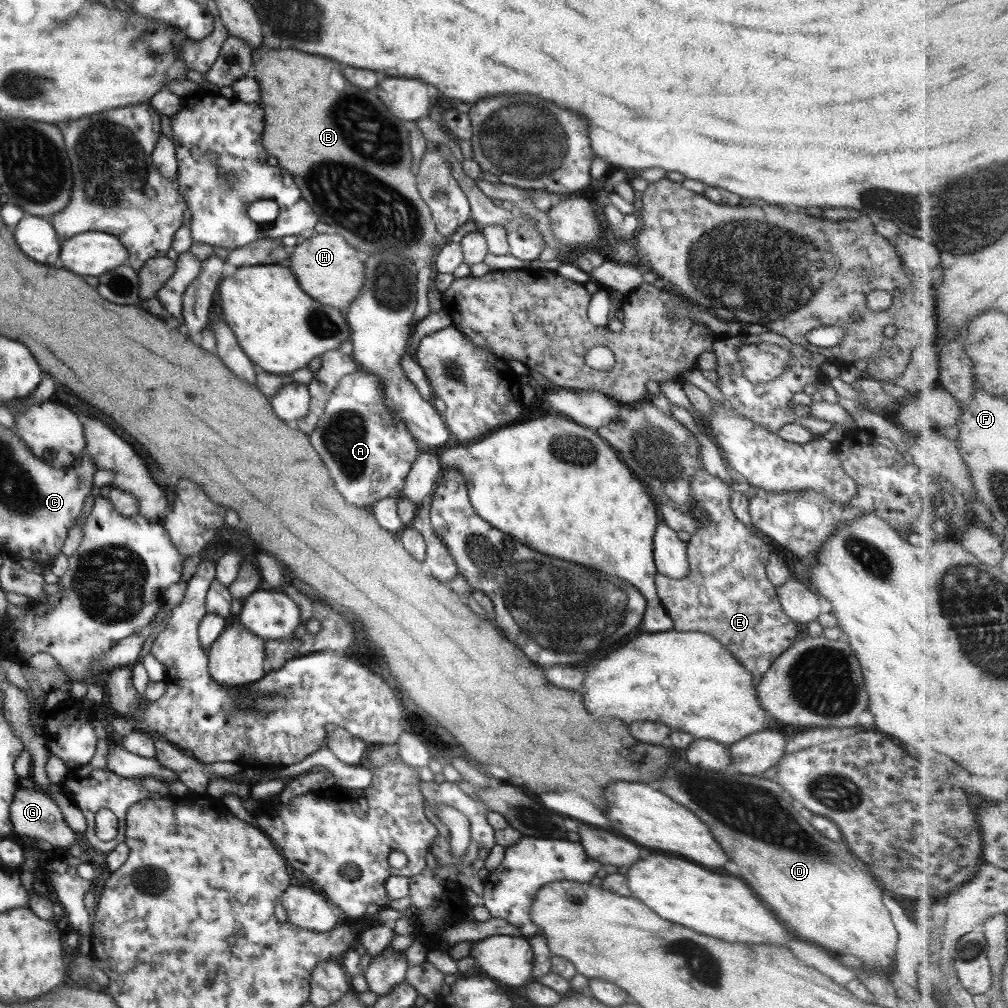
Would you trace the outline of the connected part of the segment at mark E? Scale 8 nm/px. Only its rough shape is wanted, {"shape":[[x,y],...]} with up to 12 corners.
{"shape":[[700,465],[710,517],[683,580],[655,575],[673,631],[713,636],[757,686],[794,643],[769,548]]}

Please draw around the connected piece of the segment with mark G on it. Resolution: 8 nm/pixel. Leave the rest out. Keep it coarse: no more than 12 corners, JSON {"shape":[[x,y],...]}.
{"shape":[[19,788],[10,804],[16,835],[67,850],[76,832],[37,788]]}

